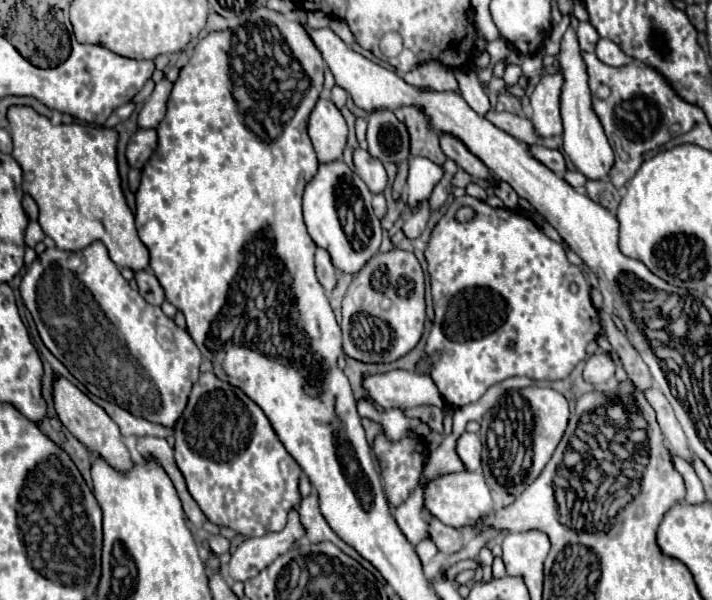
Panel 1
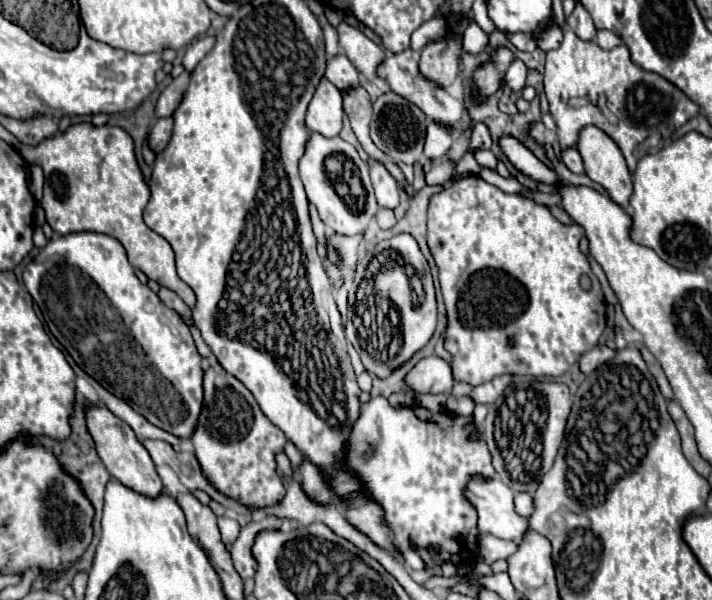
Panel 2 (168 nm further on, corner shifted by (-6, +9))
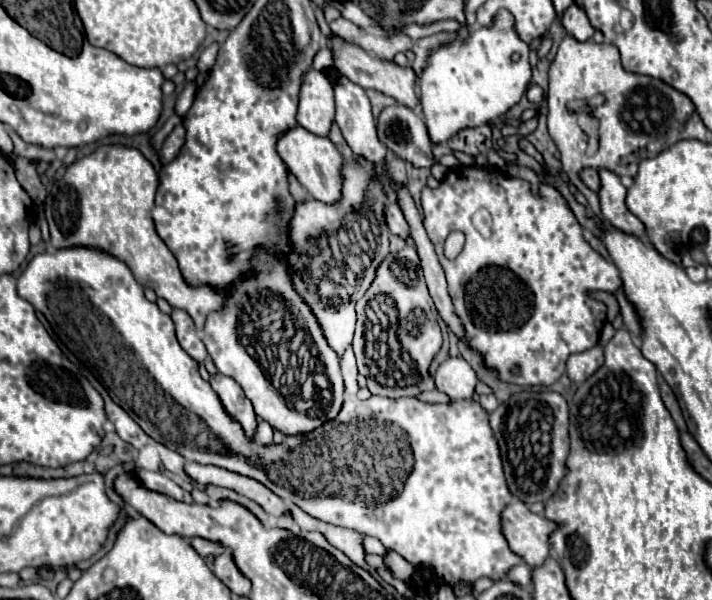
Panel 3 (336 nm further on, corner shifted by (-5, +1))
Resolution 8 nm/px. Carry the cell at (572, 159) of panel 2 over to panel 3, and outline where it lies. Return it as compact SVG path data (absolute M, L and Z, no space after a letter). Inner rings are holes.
M584 169L580 173L580 177L584 179L584 183L592 189L592 191L600 191L600 179L598 179L598 171L596 169Z

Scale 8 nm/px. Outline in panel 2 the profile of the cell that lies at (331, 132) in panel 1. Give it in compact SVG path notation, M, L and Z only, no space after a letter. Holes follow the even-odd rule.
M323 79L307 109L307 117L305 117L307 129L331 139L341 133L343 117L345 111L343 111L341 91L331 81Z

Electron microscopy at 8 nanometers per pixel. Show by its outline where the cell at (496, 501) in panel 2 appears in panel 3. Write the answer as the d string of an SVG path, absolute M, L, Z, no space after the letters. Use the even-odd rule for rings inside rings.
M522 501L508 505L502 513L502 531L514 553L530 567L540 567L550 557L550 535L558 523L532 513Z

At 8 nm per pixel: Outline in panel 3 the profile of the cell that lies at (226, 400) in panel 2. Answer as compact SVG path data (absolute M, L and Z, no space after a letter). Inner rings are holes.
M222 373L212 375L210 377L210 385L218 393L218 397L220 397L222 405L226 407L226 411L244 427L246 435L250 439L254 439L254 433L256 433L256 413L252 409L252 403L246 399L242 387L234 379L230 379L230 377L222 375Z

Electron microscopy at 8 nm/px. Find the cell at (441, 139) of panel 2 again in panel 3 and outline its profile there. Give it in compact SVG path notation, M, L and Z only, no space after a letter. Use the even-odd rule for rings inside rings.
M498 11L490 27L480 27L474 33L470 33L466 39L454 39L442 43L440 47L430 51L426 67L418 79L418 87L422 93L420 95L422 115L430 139L434 143L446 143L454 133L458 133L464 127L478 127L504 115L510 107L514 107L520 101L520 97L530 85L530 79L532 79L532 67L528 61L528 45L522 43L522 39L518 39L518 33L514 31L514 17L508 11ZM512 53L520 55L516 63L510 59Z

